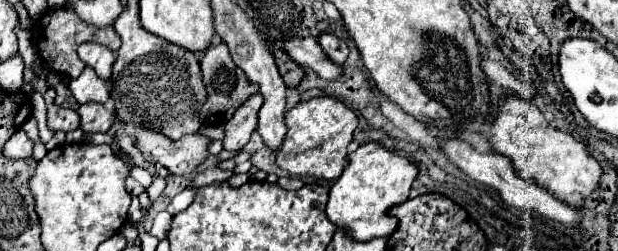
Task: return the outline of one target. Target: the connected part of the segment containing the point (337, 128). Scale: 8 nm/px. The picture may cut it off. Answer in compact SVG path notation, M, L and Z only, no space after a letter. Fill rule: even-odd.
M315 97L303 101L285 115L287 135L277 151L275 163L289 175L309 175L315 179L333 181L347 167L347 145L357 129L357 115L335 97Z

